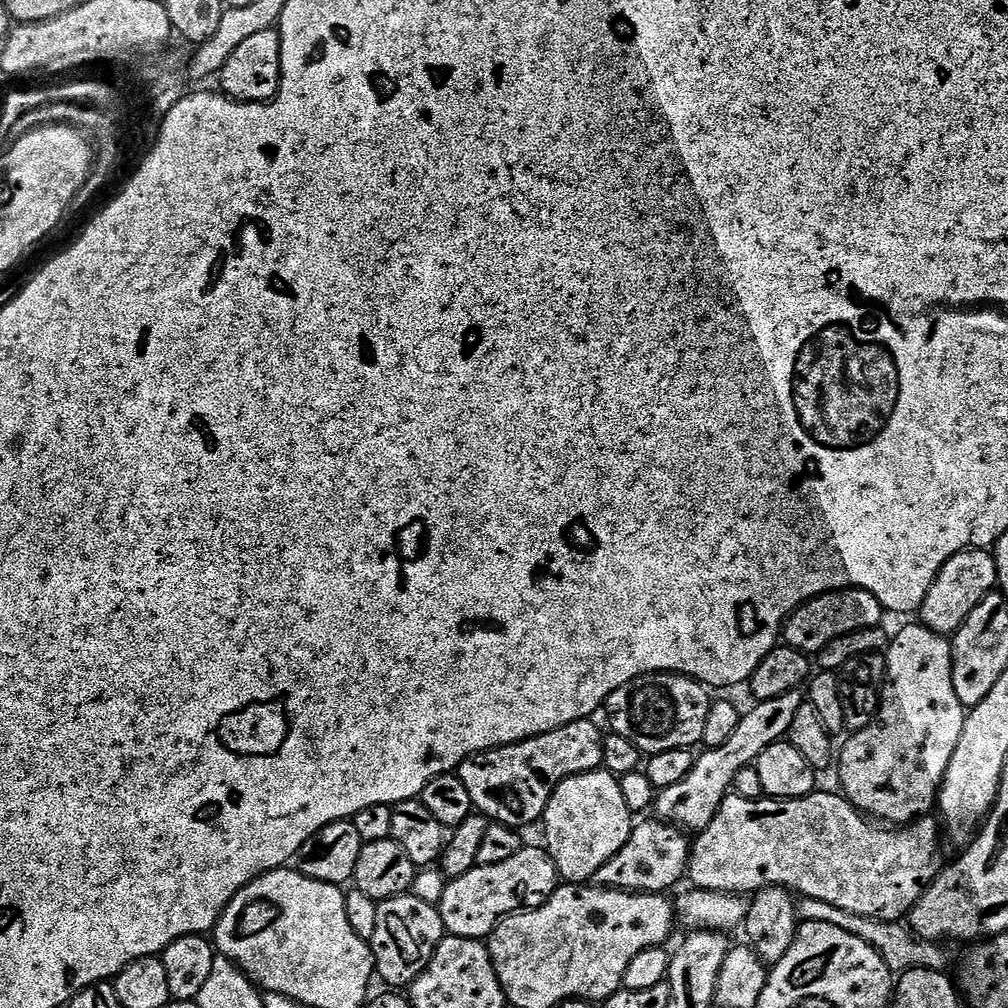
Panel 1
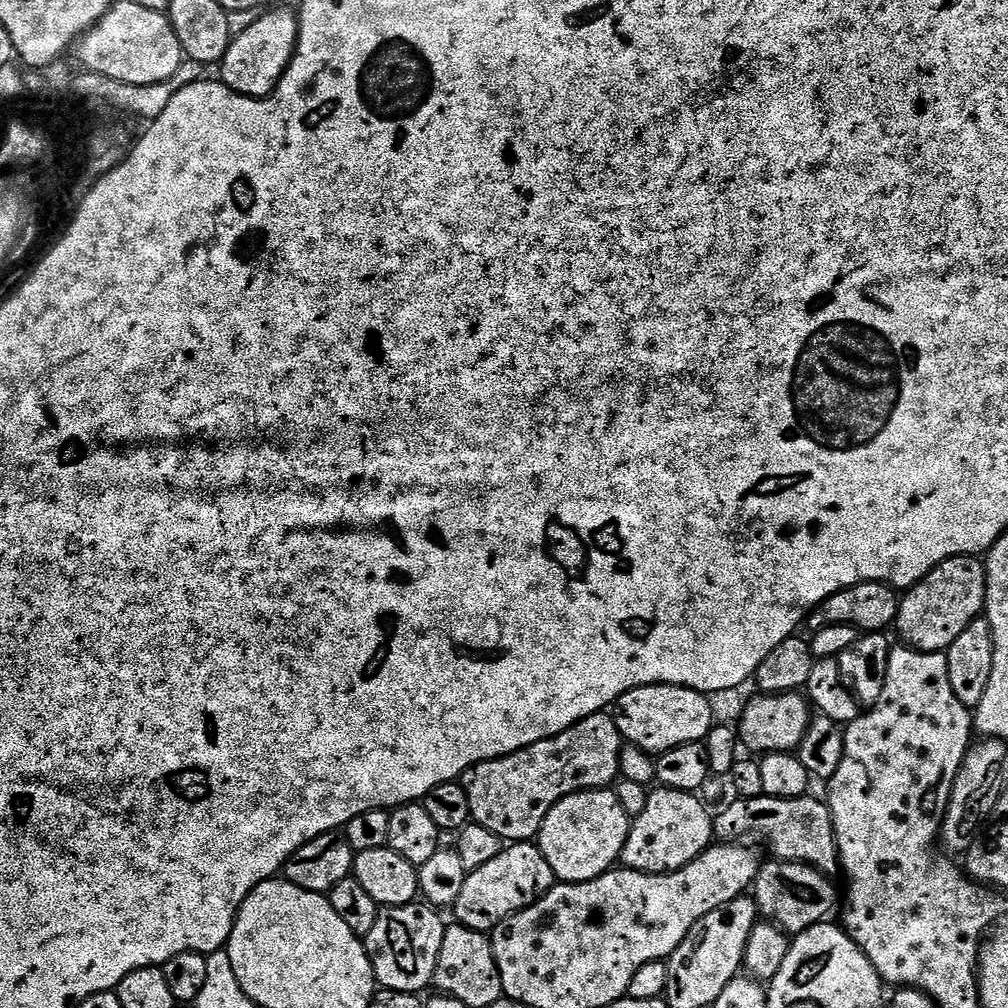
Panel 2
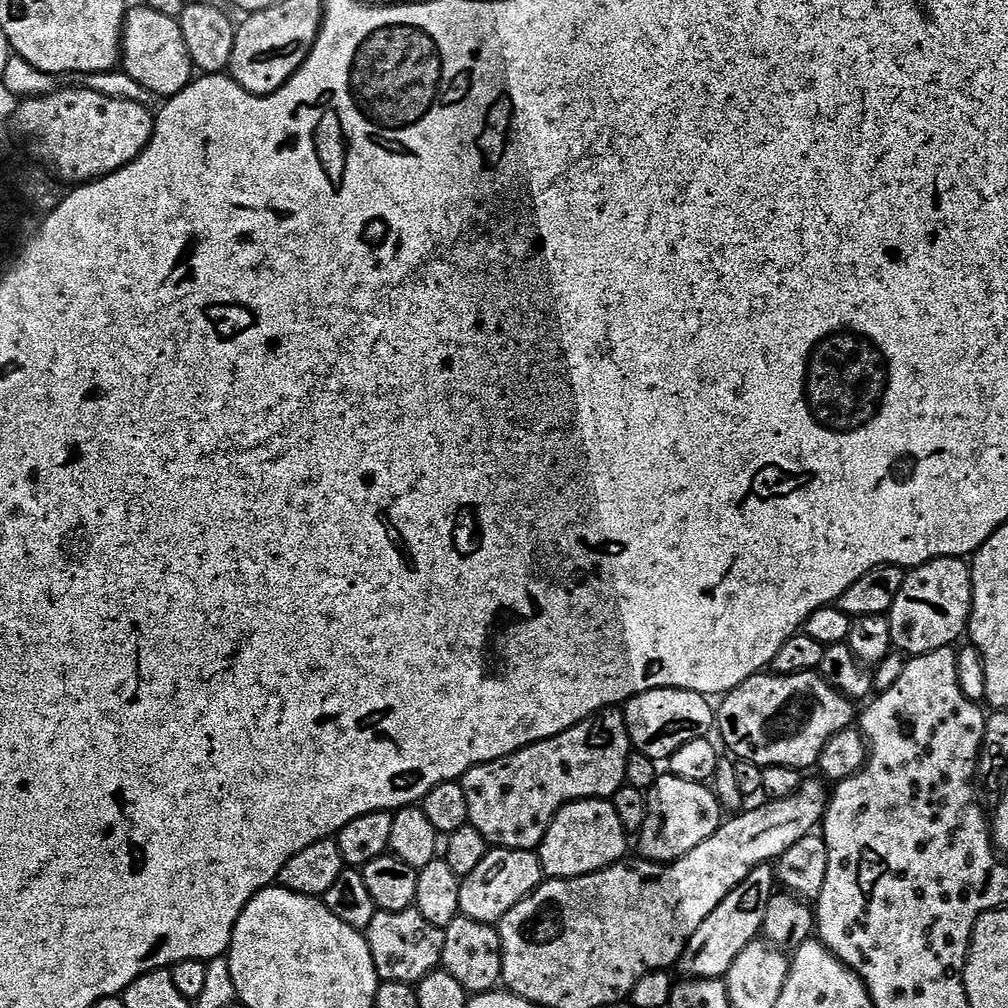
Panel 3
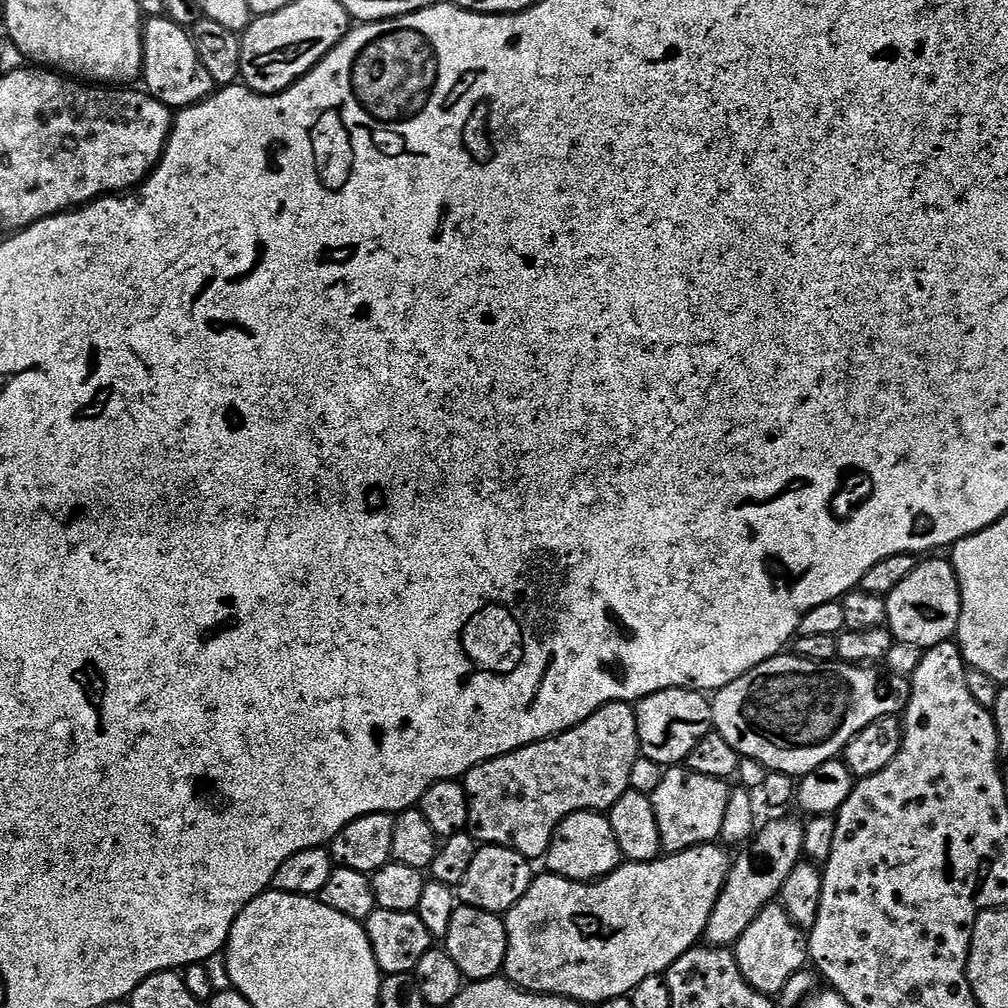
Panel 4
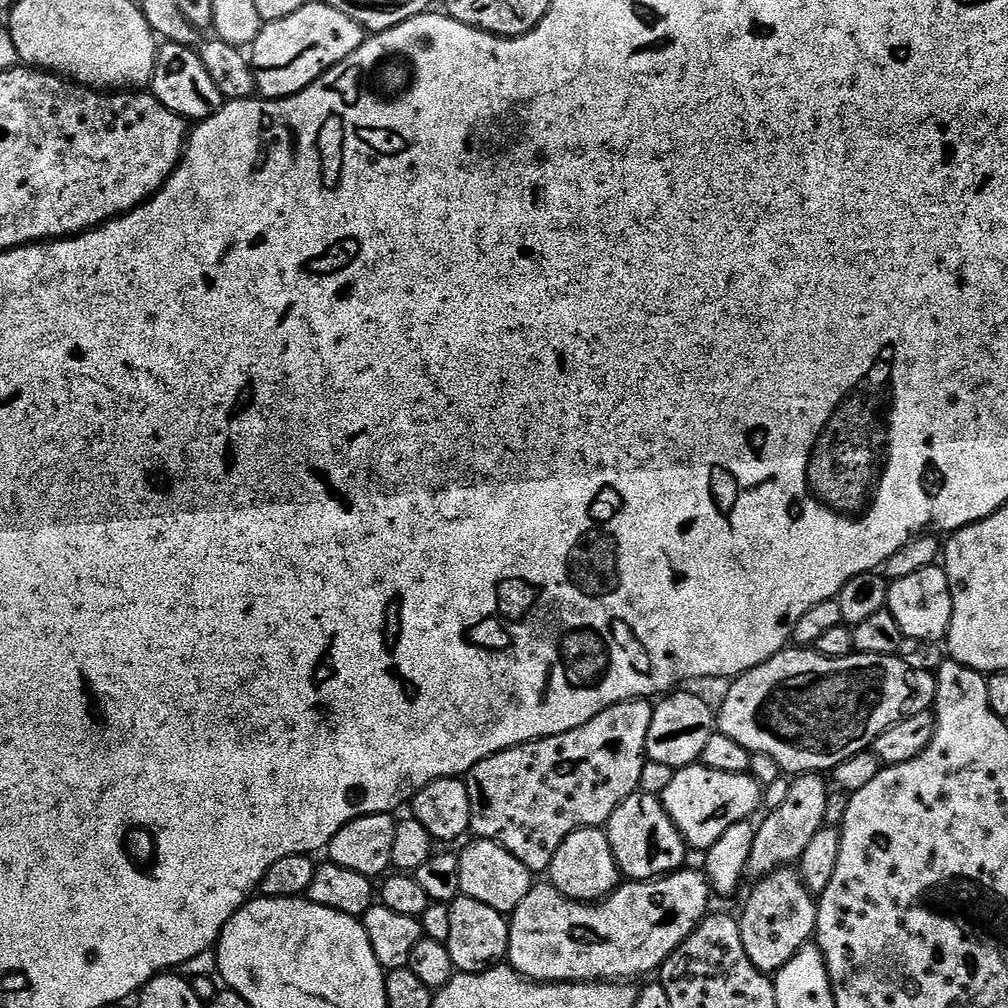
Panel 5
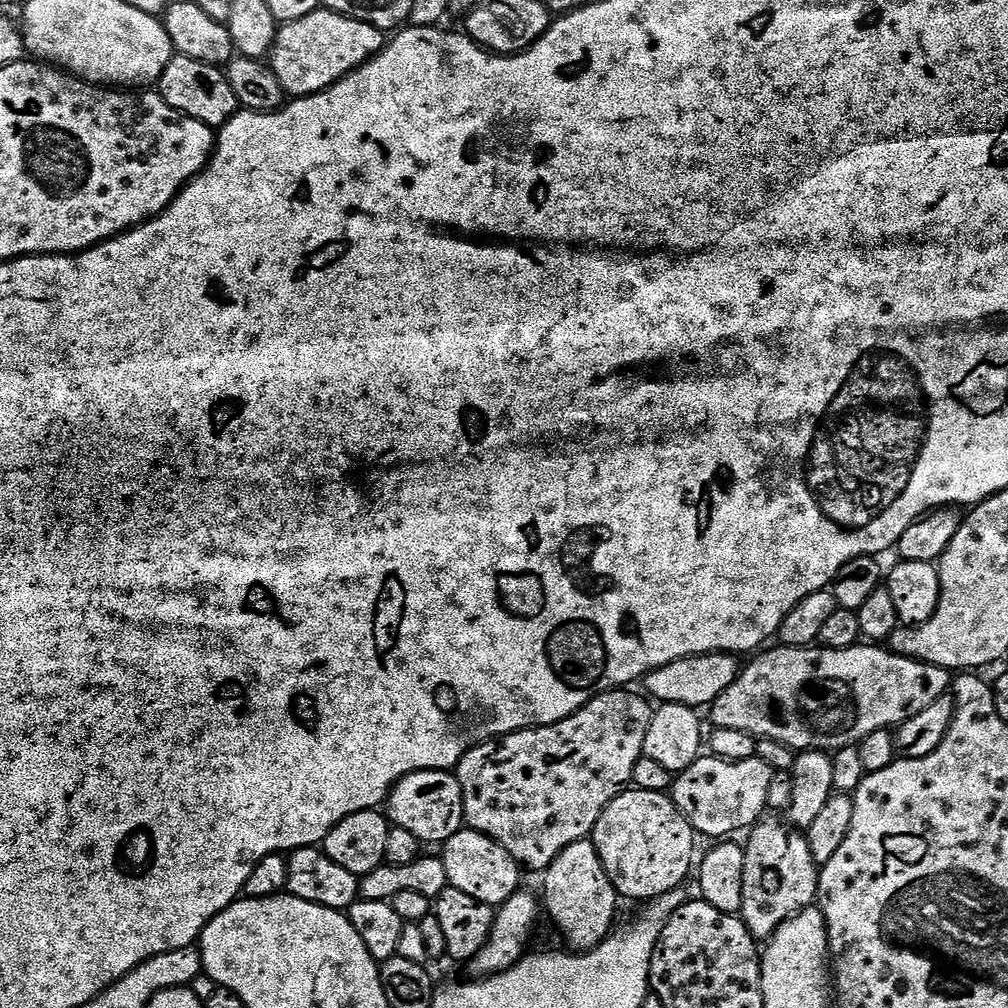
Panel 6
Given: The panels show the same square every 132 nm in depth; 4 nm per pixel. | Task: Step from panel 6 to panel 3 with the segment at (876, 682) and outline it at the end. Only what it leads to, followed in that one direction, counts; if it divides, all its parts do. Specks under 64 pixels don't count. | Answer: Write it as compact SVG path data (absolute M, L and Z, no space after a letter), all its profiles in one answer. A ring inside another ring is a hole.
M803 672L802 674L790 674L789 676L761 674L759 676L751 676L746 682L742 682L742 686L738 686L733 692L727 693L727 695L719 701L715 727L718 729L718 732L720 728L720 736L724 739L725 744L723 744L723 747L725 749L728 747L729 750L733 752L731 755L735 757L736 760L754 762L762 769L769 768L770 766L786 766L787 768L794 768L797 770L805 770L804 768L815 769L820 762L822 746L826 746L826 742L830 742L830 738L834 738L834 734L838 734L842 730L853 727L854 712L852 716L852 708L854 708L853 701L843 696L834 686L827 684L816 672Z

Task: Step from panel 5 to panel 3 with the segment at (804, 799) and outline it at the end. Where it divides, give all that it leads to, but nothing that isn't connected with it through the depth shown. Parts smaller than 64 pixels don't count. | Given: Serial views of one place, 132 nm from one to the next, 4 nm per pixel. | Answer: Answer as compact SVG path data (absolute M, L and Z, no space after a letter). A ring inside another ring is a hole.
M772 864L758 866L745 880L738 882L738 886L718 902L714 914L694 930L690 942L686 942L678 961L683 975L694 980L718 980L727 976L730 966L734 966L734 958L763 933L766 905L777 888L776 869Z

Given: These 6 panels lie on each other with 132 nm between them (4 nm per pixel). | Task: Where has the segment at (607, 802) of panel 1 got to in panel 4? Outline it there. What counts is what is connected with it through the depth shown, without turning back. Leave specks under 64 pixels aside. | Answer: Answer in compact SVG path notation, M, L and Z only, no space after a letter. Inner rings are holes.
M575 812L567 816L567 818L556 827L556 833L548 847L546 863L548 863L547 871L551 873L551 875L561 876L567 880L591 882L601 880L603 876L610 875L614 869L620 867L622 855L618 839L614 836L614 828L611 826L609 817L603 812Z

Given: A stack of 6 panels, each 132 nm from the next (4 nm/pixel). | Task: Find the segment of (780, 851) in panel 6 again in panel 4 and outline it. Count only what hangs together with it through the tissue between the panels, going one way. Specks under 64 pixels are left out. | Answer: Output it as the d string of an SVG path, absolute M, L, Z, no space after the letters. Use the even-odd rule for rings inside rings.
M779 902L767 904L760 911L758 918L746 926L746 934L734 945L736 961L750 986L763 996L779 997L781 990L794 978L794 974L805 971L809 963L808 942L805 933L786 914Z

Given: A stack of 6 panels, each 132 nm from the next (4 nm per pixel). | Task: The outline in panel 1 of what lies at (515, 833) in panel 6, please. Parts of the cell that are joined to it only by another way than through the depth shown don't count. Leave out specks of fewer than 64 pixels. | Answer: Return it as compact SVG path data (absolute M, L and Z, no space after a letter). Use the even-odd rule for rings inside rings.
M589 718L570 722L558 730L550 730L546 734L532 736L528 740L519 740L516 744L503 744L500 748L489 748L487 752L463 760L458 769L462 786L470 793L470 802L479 815L487 816L489 821L505 824L507 828L525 830L532 823L539 821L544 815L546 806L554 794L554 790L562 781L571 776L595 772L603 765L602 742L605 733L600 732L595 719Z

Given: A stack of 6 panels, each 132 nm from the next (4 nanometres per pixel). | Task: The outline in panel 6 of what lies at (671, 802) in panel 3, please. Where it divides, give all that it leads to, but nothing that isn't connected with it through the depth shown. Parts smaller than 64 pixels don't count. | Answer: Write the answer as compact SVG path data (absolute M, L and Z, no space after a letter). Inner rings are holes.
M704 754L673 779L670 795L696 834L728 838L731 832L751 829L765 815L773 775L770 765L755 755L745 760L723 760Z

